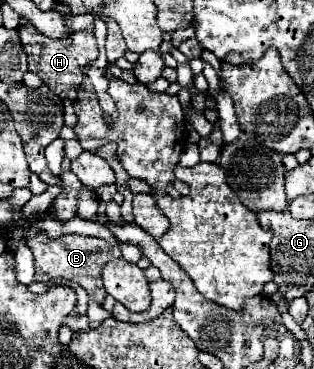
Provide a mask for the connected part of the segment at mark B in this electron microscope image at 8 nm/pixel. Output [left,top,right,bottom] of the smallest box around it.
[25,231,121,305]

